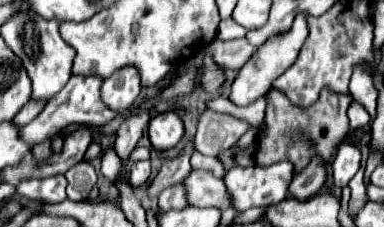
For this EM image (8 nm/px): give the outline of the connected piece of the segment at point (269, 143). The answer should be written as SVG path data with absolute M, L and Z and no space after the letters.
M270 90L266 102L268 106L264 116L264 128L256 138L256 152L254 152L256 166L270 166L280 160L290 160L296 168L294 172L300 172L314 156L318 156L322 162L328 162L330 156L336 154L336 148L342 144L342 138L350 130L346 110L352 102L352 96L342 96L330 90L322 90L318 102L302 110L290 104L284 92Z

